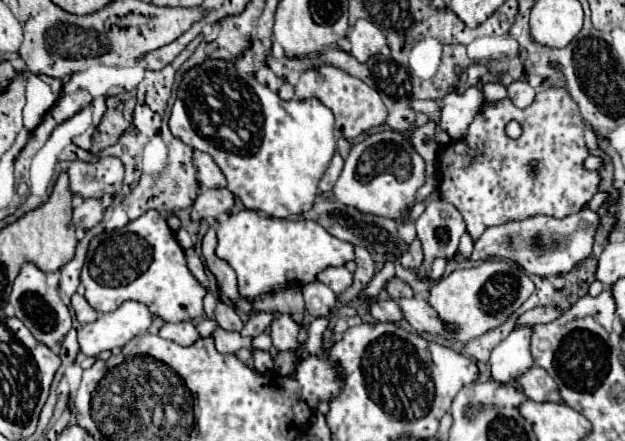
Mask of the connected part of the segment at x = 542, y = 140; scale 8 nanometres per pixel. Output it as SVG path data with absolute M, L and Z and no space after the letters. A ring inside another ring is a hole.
M549 88L539 92L533 104L523 110L513 106L509 98L495 104L483 104L475 120L469 124L467 134L459 142L441 150L437 160L437 168L441 172L437 190L441 200L453 204L461 212L471 238L479 240L479 236L489 226L499 226L511 220L525 220L537 214L565 218L573 212L579 212L593 198L601 184L599 172L585 170L583 162L587 156L589 150L585 146L585 124L579 114L579 106L565 88ZM509 120L516 120L523 126L521 138L511 140L505 136L505 124Z

